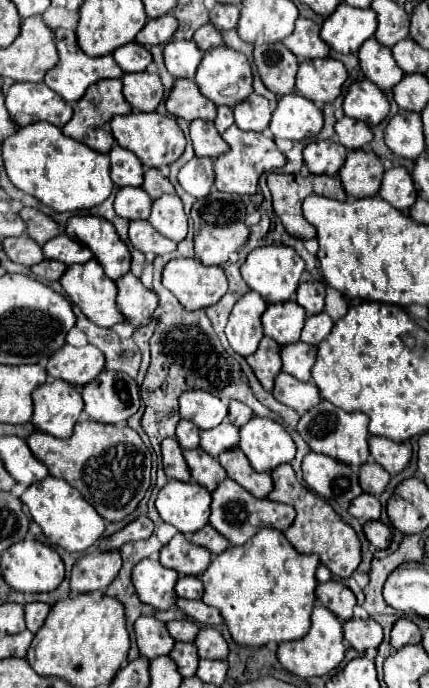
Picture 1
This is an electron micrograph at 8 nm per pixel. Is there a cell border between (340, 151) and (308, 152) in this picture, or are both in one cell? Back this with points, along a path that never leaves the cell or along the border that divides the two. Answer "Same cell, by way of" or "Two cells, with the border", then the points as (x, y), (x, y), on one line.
Same cell, by way of (313, 160)

